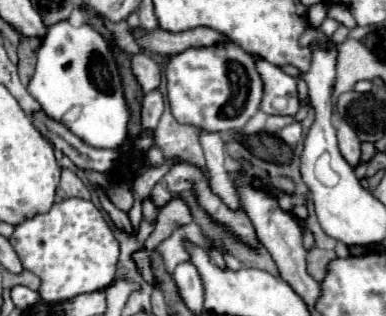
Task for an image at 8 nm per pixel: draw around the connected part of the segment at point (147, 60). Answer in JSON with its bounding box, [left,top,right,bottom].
[131,54,161,94]

